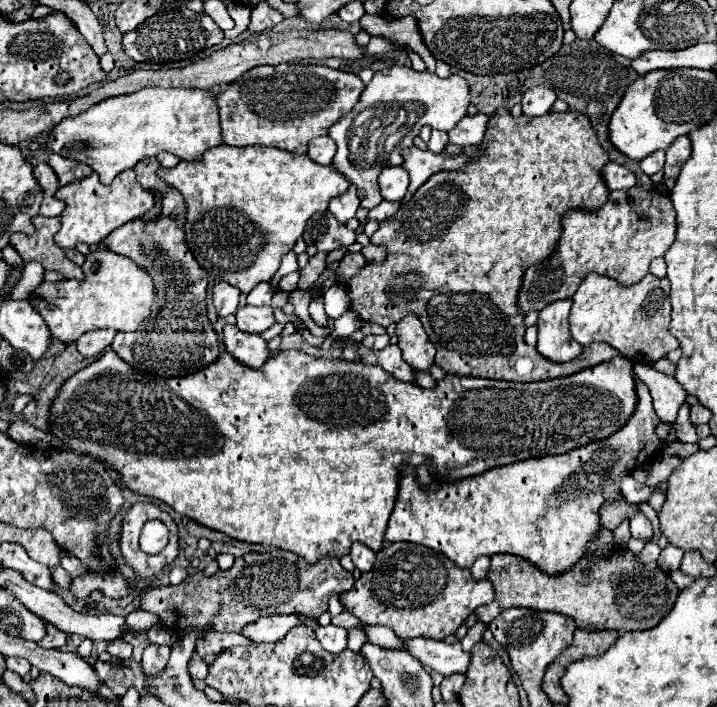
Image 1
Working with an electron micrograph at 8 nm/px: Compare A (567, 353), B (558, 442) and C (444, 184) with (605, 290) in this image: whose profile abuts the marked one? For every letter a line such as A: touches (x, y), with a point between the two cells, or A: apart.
A: touches (569, 326)
B: touches (627, 358)
C: touches (606, 343)

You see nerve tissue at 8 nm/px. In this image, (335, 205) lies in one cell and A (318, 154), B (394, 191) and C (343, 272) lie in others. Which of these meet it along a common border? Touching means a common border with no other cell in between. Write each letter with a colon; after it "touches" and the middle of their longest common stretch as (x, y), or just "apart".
A: apart
B: apart
C: apart

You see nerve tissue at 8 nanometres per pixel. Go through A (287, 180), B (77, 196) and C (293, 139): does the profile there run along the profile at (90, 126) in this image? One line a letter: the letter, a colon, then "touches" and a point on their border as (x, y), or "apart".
A: touches (202, 154)
B: touches (113, 179)
C: touches (219, 119)

